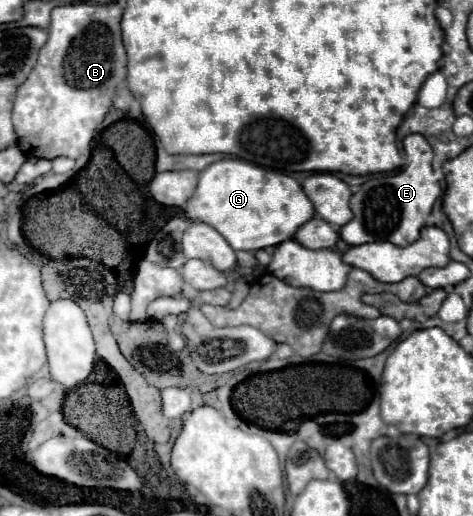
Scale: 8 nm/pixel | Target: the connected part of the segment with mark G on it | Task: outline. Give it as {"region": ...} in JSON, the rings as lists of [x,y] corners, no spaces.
{"region":[[[225,154],[221,156],[225,158],[219,158],[219,162],[213,162],[211,166],[199,172],[199,182],[197,182],[195,194],[187,200],[185,214],[191,222],[205,222],[215,230],[219,230],[219,234],[223,234],[223,238],[229,242],[233,250],[257,252],[261,248],[277,246],[279,242],[293,238],[295,230],[313,216],[313,206],[309,198],[303,194],[301,184],[289,174],[267,170],[235,156]]]}

